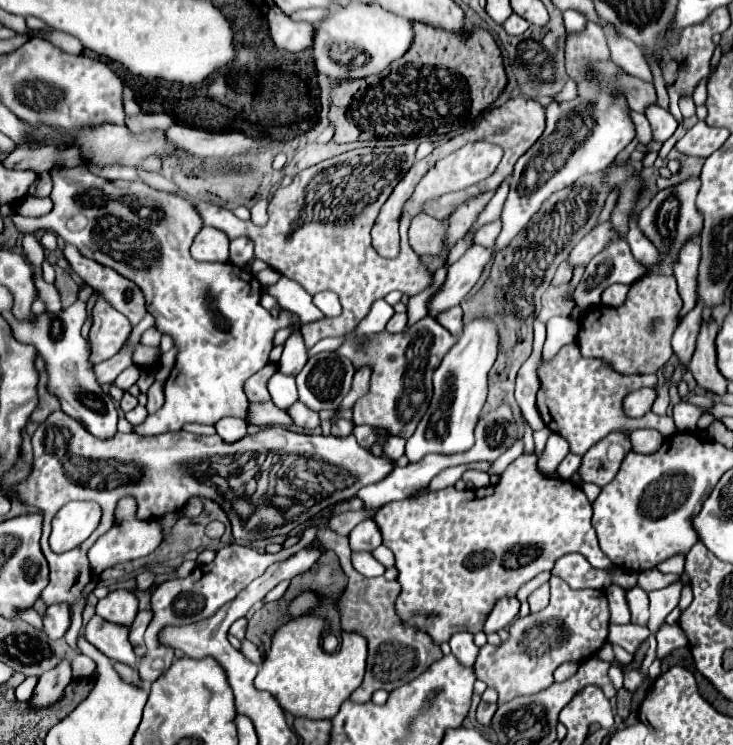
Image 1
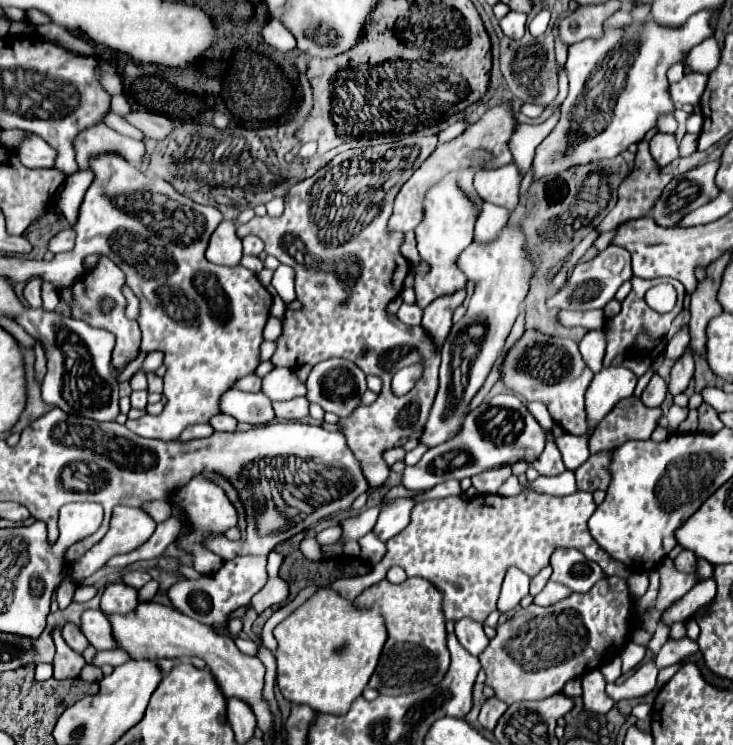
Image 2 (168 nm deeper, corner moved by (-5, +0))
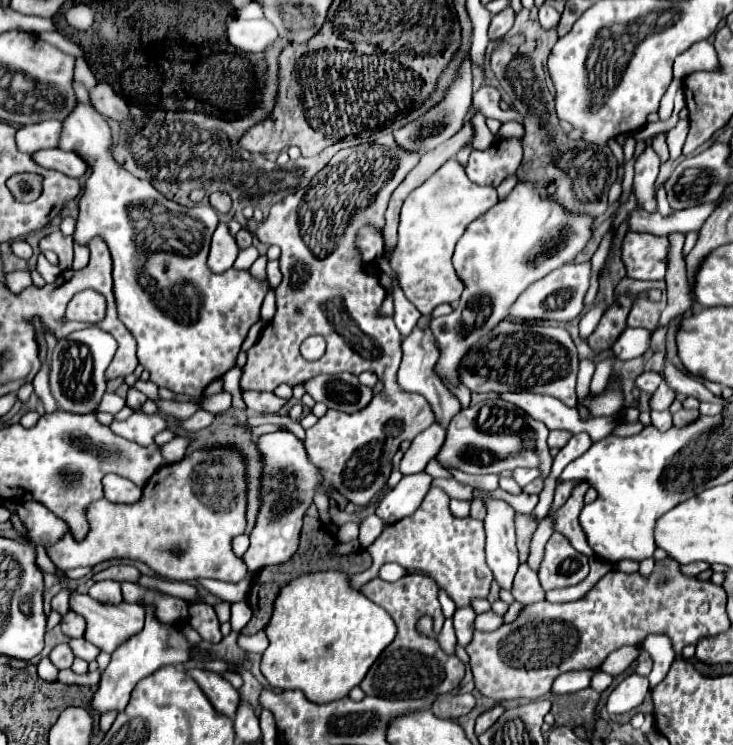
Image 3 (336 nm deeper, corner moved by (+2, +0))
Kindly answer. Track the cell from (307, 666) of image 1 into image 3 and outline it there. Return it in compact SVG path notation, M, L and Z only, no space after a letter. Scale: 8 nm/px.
M315 571L299 575L279 591L265 633L269 639L269 647L263 651L261 657L261 673L265 675L269 685L277 689L301 689L309 701L329 703L335 699L343 699L355 685L363 681L381 651L391 643L391 639L395 639L397 627L383 607L351 587L347 573Z

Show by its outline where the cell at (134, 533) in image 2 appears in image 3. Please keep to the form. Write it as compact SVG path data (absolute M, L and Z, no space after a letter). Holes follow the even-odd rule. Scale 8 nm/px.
M215 447L215 449L199 449L185 455L181 461L173 465L165 465L143 487L143 495L135 503L111 503L107 499L93 501L85 509L85 517L89 523L89 533L85 539L73 539L71 531L67 531L55 545L47 549L49 559L61 571L73 567L93 567L107 559L139 559L147 563L159 577L175 579L175 581L197 581L197 579L217 579L227 583L239 583L247 579L249 569L239 559L233 549L233 537L245 533L247 527L247 471L243 455L237 449ZM171 549L181 549L181 555L173 555Z

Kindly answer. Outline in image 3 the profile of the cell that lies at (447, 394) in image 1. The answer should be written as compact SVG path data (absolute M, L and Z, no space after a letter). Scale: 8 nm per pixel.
M519 181L505 199L471 221L453 253L453 267L465 285L461 303L451 315L437 319L437 331L435 321L431 323L440 347L437 375L459 383L459 359L467 349L507 317L507 307L533 281L575 261L591 239L593 221L595 217L587 213L573 213L555 199L541 197L533 181Z

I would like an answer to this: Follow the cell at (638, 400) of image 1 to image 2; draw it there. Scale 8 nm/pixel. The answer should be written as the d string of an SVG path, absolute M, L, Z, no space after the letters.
M654 375L650 379L650 383L648 383L648 387L642 393L642 403L646 407L660 407L664 397L666 397L666 393L668 393L668 387L666 387L664 379L660 375Z

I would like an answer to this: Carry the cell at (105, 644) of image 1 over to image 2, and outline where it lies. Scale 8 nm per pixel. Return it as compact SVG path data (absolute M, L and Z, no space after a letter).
M84 611L82 615L82 633L86 639L96 647L96 651L106 651L106 649L118 649L118 643L112 635L112 625L102 611Z

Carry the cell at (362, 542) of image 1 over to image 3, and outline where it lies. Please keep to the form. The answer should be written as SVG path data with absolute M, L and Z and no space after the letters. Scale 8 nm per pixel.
M425 471L415 473L415 475L403 475L403 479L397 483L397 487L387 491L383 501L379 503L377 515L387 525L397 523L399 519L411 515L421 505L427 491L431 489L431 481L433 481L433 477L427 475Z

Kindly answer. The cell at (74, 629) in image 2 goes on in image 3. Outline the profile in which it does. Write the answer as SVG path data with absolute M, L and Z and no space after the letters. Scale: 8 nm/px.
M71 639L71 641L69 641L69 645L71 645L71 649L73 649L75 657L85 659L87 663L95 661L95 659L97 659L97 655L99 655L99 649L97 649L95 645L87 643L85 639Z

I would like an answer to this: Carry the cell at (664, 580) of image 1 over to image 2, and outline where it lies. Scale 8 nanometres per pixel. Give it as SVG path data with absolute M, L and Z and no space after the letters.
M682 551L682 553L674 559L674 567L676 567L678 571L682 571L682 573L694 573L694 569L696 569L696 557L694 557L694 553Z

